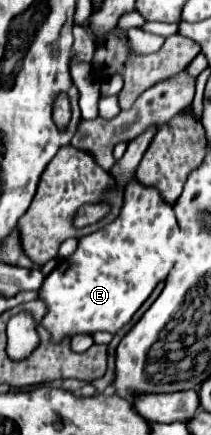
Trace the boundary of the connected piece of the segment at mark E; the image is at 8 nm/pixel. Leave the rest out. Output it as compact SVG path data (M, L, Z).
M132 180L124 190L124 204L120 216L108 226L100 228L94 234L80 238L76 252L70 258L58 262L58 266L44 278L38 298L46 304L46 314L42 326L50 332L54 344L64 338L74 338L76 334L96 334L110 332L116 334L124 324L130 322L134 312L148 300L158 282L166 280L178 256L178 224L174 210L156 188L146 188Z

